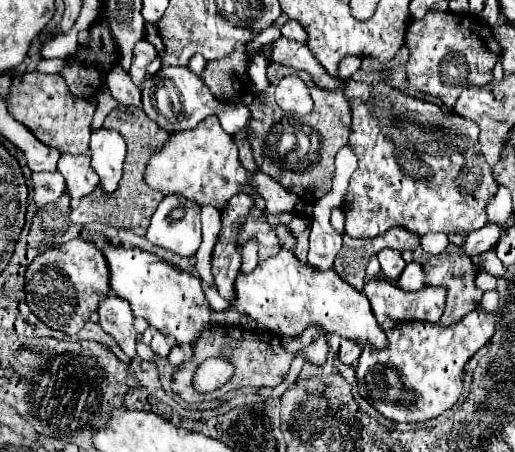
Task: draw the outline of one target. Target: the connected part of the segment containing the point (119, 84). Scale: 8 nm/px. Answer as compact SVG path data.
M119 64L115 66L115 70L111 70L107 74L105 86L119 104L123 104L123 106L139 106L141 104L141 90L133 84L131 76L127 72L123 72L123 68Z

